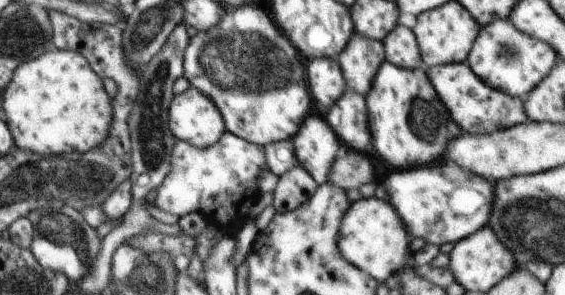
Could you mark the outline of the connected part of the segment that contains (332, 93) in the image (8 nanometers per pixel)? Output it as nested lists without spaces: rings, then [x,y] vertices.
[[[314,58],[307,66],[307,85],[317,104],[331,108],[348,89],[337,58]]]

